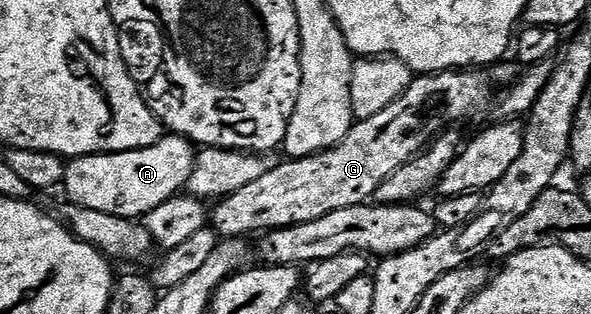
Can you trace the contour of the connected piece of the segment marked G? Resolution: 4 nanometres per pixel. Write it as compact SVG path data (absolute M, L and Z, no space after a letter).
M505 60L492 65L488 70L486 69L456 69L452 72L438 72L421 74L414 77L411 86L404 92L391 106L387 106L385 110L380 114L375 114L375 117L356 121L353 128L346 134L343 142L337 144L336 147L330 148L329 150L321 153L317 153L313 156L305 156L303 159L294 160L292 158L280 161L272 170L268 171L267 174L263 174L262 178L258 181L251 182L250 185L245 186L242 190L236 191L235 194L225 197L220 201L214 208L216 208L214 214L211 214L211 226L220 237L224 239L240 239L251 236L251 233L257 232L261 234L266 231L273 231L276 228L289 228L291 225L302 225L303 222L315 221L316 218L321 218L324 214L329 214L333 210L346 209L347 206L357 206L364 203L368 203L378 186L384 182L387 177L395 172L399 166L403 166L409 160L413 160L418 153L424 151L424 148L436 137L441 131L444 131L447 127L455 126L457 122L467 120L479 112L483 111L488 102L489 96L493 90L493 85L502 86L502 88L508 87L513 84L519 76L519 68L516 63Z

